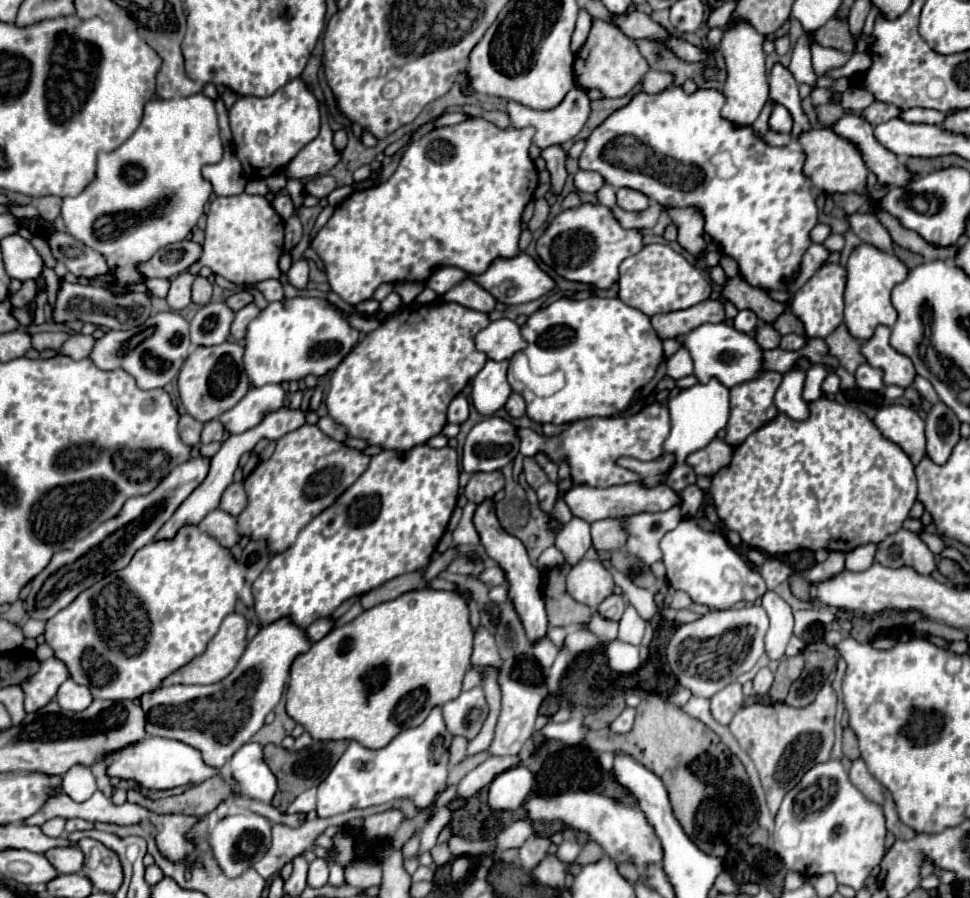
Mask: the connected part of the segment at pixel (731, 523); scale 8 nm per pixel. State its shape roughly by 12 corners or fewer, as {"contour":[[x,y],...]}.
{"contour":[[828,397],[734,447],[710,497],[768,555],[902,529],[914,465]]}

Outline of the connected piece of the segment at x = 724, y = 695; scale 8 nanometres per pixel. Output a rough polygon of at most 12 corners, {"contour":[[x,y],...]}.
{"contour":[[738,681],[710,699],[712,715],[728,725],[742,707],[744,695]]}

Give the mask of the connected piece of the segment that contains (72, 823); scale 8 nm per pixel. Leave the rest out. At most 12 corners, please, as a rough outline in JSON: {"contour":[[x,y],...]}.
{"contour":[[68,819],[66,833],[94,829],[94,823],[84,819]]}

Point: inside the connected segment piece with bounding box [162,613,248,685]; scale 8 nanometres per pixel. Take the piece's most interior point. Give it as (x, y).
(223, 652)

